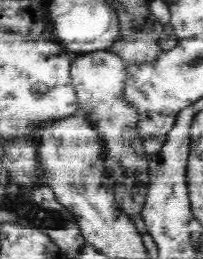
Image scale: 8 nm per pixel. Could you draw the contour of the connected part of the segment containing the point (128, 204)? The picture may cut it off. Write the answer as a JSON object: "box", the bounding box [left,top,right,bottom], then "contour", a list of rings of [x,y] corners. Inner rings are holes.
{"box":[72,50,148,217],"contour":[[[101,50],[76,55],[72,65],[72,78],[76,86],[78,102],[82,112],[86,112],[86,116],[93,126],[101,129],[101,134],[105,136],[105,140],[109,141],[109,152],[112,153],[111,168],[113,169],[113,178],[117,181],[116,200],[117,204],[122,207],[124,216],[132,217],[134,214],[141,214],[143,201],[139,199],[141,195],[141,187],[148,187],[148,159],[143,155],[142,143],[139,143],[138,135],[130,128],[137,124],[137,117],[134,111],[130,111],[129,106],[125,106],[125,102],[117,101],[118,92],[121,91],[121,85],[125,83],[125,65],[126,61],[110,50]]]}

